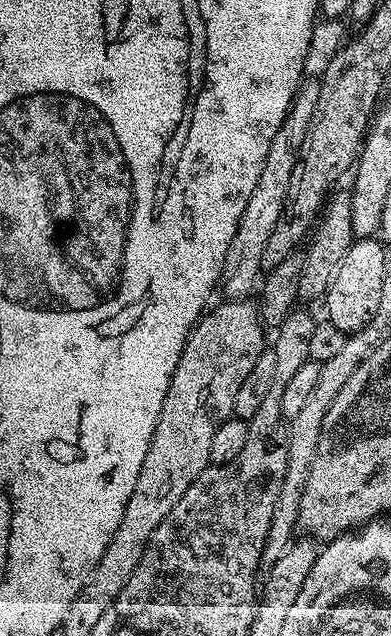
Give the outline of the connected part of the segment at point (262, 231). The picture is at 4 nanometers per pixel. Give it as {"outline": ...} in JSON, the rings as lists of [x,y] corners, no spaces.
{"outline":[[[303,78],[298,84],[298,91],[294,95],[294,102],[290,104],[289,113],[284,117],[280,129],[276,129],[276,137],[272,137],[272,145],[268,145],[268,157],[264,157],[264,169],[260,169],[260,181],[256,181],[256,189],[252,189],[252,197],[248,197],[248,205],[244,205],[244,213],[240,217],[236,237],[232,237],[232,245],[228,245],[228,253],[224,257],[220,291],[226,294],[223,296],[227,300],[253,296],[259,286],[260,276],[263,274],[264,248],[268,245],[268,236],[271,235],[272,229],[276,229],[276,221],[280,221],[280,213],[288,197],[292,169],[296,169],[296,161],[300,157],[300,145],[304,145],[304,136],[308,133],[308,125],[312,122],[316,101],[320,98],[318,85],[317,78]]]}

